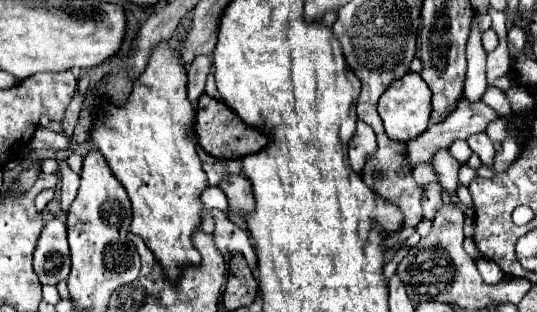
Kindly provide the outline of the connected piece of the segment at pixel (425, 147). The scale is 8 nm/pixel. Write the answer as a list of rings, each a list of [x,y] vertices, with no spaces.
[[[464,98],[460,100],[460,104],[456,106],[456,112],[450,112],[446,116],[446,120],[442,120],[440,124],[432,124],[428,126],[428,130],[424,134],[420,134],[416,140],[408,142],[408,160],[412,166],[420,164],[420,162],[428,162],[440,148],[448,148],[454,140],[466,140],[472,134],[484,132],[488,122],[496,120],[498,114],[496,110],[492,110],[490,106],[486,106],[484,102],[476,102],[476,104],[468,104]]]

